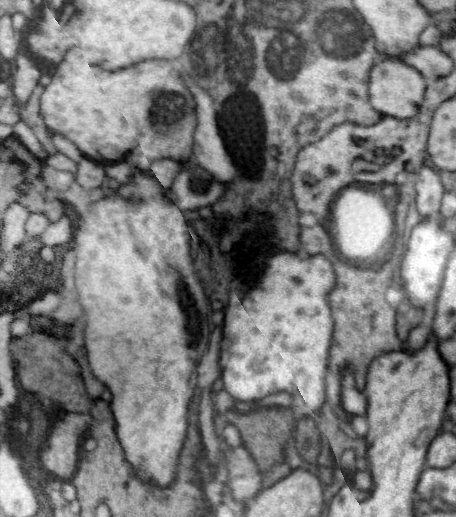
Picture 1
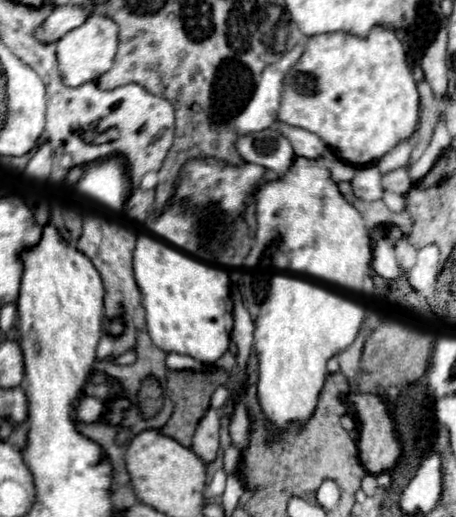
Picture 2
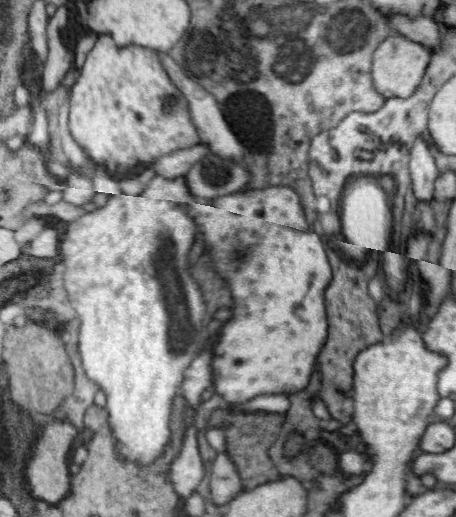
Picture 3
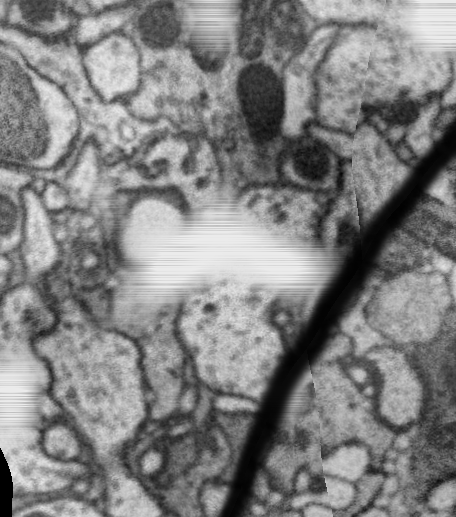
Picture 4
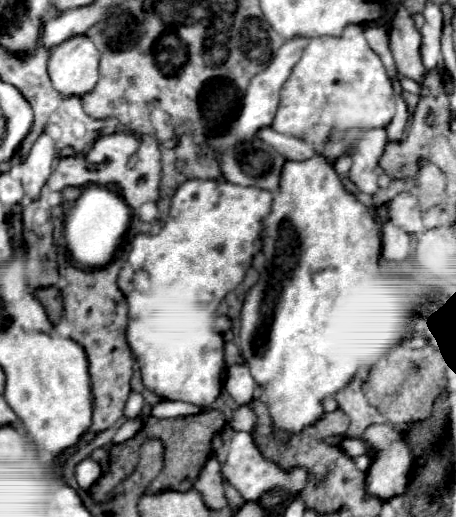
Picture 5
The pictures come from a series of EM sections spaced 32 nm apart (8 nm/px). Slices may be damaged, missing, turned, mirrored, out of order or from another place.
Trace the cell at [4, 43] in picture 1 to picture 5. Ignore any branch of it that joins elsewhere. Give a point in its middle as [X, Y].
[432, 32]

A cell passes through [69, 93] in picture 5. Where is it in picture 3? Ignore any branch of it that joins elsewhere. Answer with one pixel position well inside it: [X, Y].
[399, 67]

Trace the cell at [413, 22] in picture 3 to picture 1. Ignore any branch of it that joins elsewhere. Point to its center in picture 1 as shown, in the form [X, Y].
[433, 64]

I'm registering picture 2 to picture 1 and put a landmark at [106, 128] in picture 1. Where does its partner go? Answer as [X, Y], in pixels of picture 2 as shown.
[353, 130]

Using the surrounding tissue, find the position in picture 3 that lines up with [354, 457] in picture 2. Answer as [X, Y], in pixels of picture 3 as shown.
[72, 491]

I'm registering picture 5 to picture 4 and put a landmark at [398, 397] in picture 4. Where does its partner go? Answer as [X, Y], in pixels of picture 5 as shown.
[387, 472]

